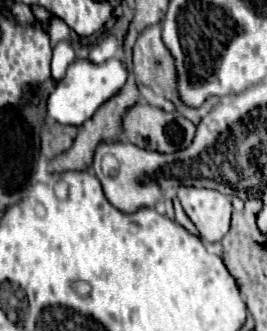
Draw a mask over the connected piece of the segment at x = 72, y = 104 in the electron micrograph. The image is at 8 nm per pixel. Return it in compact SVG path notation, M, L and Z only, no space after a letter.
M78 58L74 60L68 70L66 76L62 80L56 82L54 90L48 96L48 116L60 124L72 124L72 126L80 126L84 120L88 120L96 108L106 102L112 94L116 94L124 82L126 82L126 68L122 64L122 60L112 58L106 60L104 64L92 64L88 58Z

